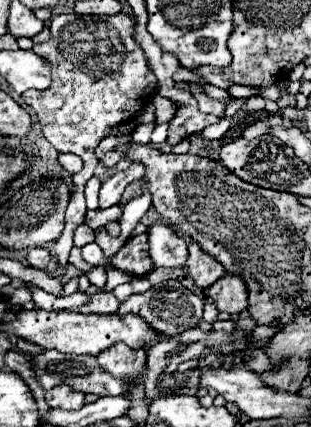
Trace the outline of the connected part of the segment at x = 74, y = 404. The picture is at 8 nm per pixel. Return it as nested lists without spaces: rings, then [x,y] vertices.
[[[64,384],[58,388],[52,388],[46,394],[46,402],[52,408],[62,408],[62,410],[80,410],[84,406],[84,394],[82,392],[74,392],[70,388],[66,388]]]

